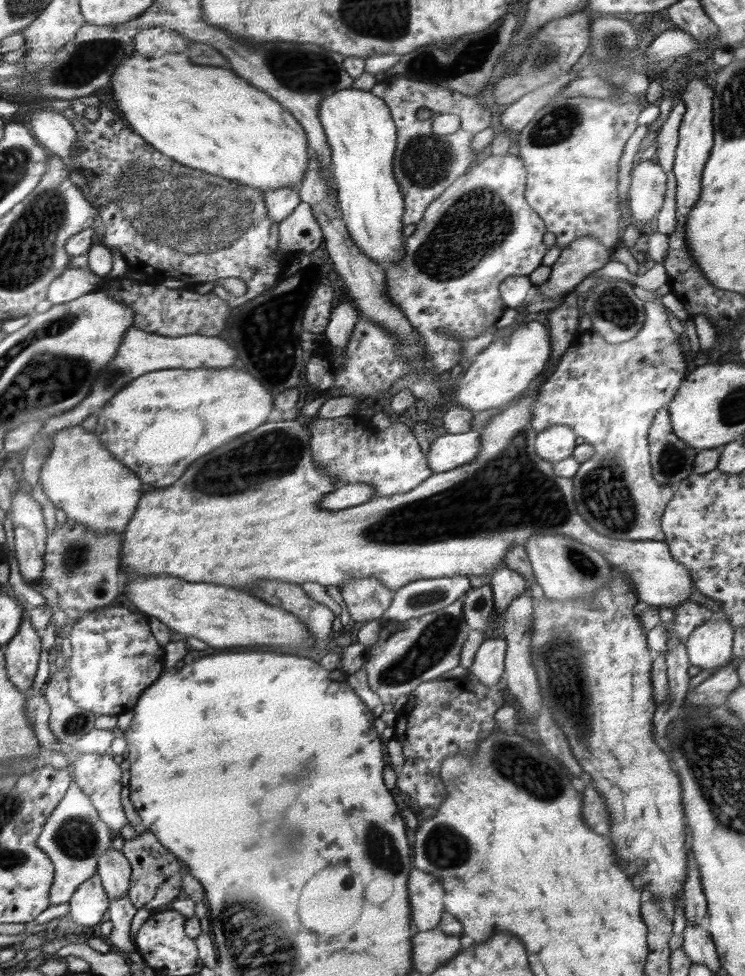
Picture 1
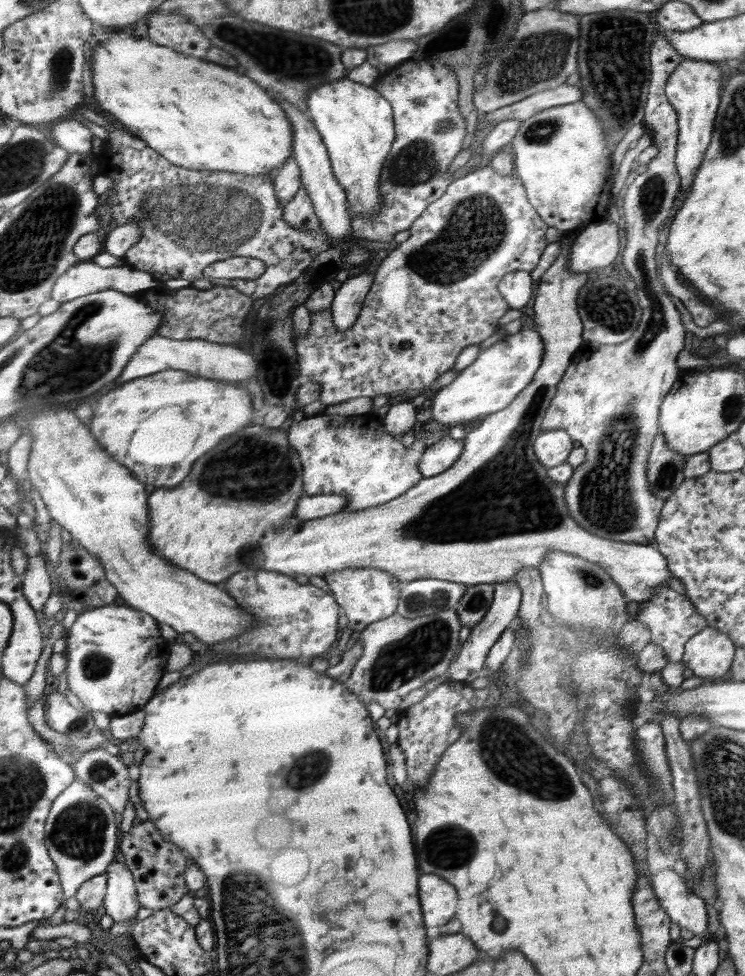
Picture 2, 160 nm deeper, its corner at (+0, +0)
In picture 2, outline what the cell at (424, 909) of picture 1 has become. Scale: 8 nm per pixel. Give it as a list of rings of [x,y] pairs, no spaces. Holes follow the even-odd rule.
[[[423,874],[419,877],[418,896],[426,936],[436,938],[440,936],[439,929],[455,916],[456,887],[435,874]]]

